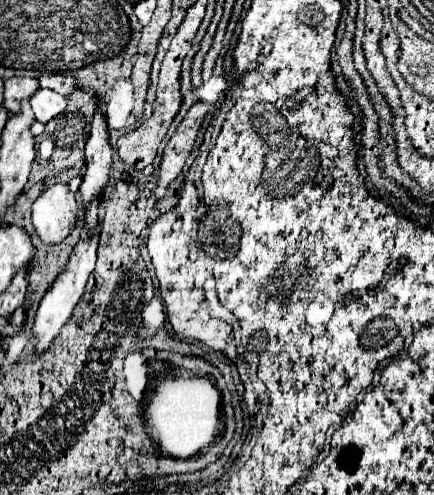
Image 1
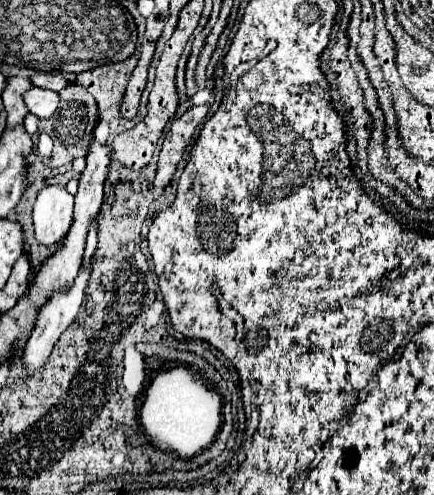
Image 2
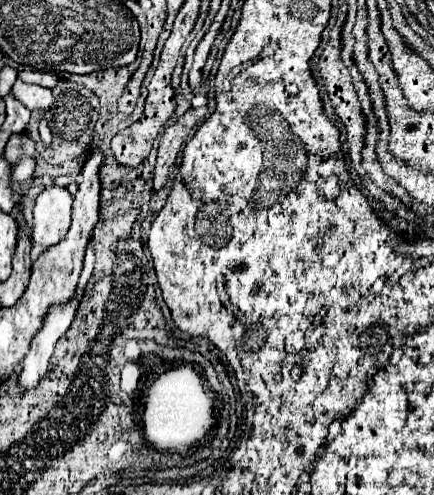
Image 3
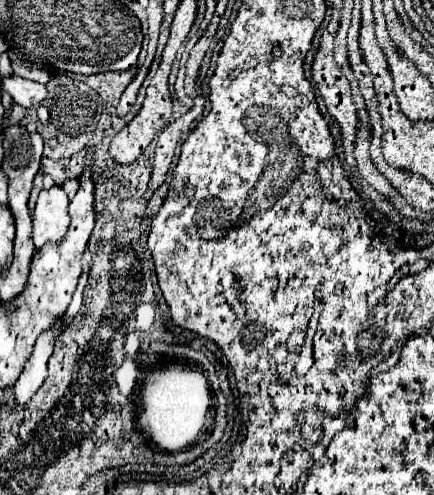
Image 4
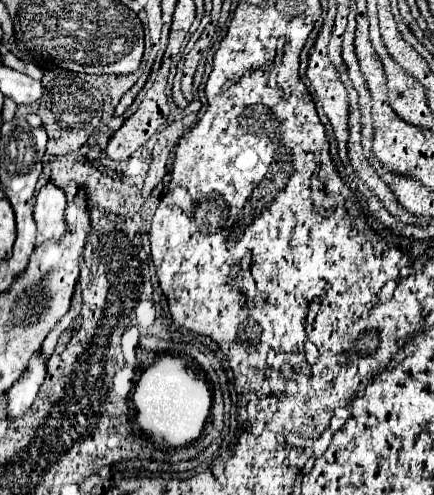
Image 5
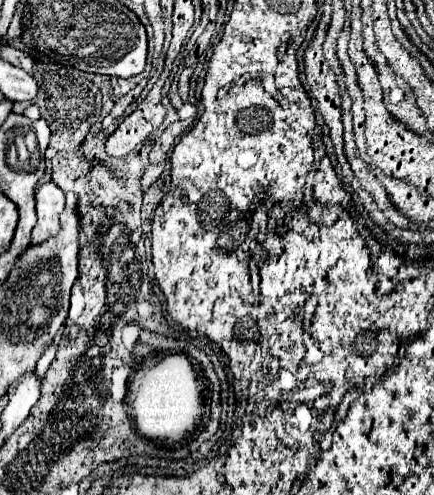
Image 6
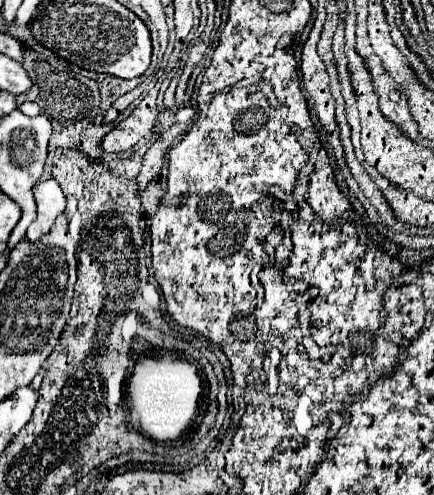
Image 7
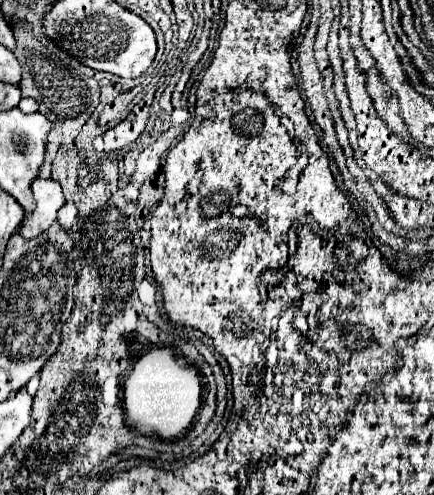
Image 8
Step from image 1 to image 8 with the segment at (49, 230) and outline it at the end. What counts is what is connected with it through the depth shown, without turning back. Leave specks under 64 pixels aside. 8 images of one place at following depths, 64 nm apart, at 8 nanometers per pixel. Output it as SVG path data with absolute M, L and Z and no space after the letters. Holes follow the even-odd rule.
M36 178L32 182L32 194L36 200L36 210L28 214L20 226L20 236L24 238L36 238L44 230L48 230L50 224L56 220L56 212L64 206L60 184L52 178Z

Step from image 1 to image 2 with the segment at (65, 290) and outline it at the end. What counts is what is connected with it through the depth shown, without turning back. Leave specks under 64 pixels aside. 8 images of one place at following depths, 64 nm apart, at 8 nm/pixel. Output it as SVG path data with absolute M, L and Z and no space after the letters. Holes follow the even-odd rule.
M80 268L80 274L76 276L72 288L66 290L66 292L54 294L54 296L48 300L48 304L40 310L36 330L32 332L32 336L30 336L30 340L28 340L26 348L24 348L24 356L22 356L22 362L24 362L26 370L28 370L28 376L32 376L32 374L36 374L36 370L42 370L42 368L44 368L44 364L46 364L46 360L48 360L52 348L54 348L54 344L56 344L58 338L60 338L60 334L74 322L74 318L76 318L76 314L78 314L78 308L80 308L80 304L82 304L82 298L84 298L84 288L86 288L88 276L90 276L90 272L86 272L84 268Z

